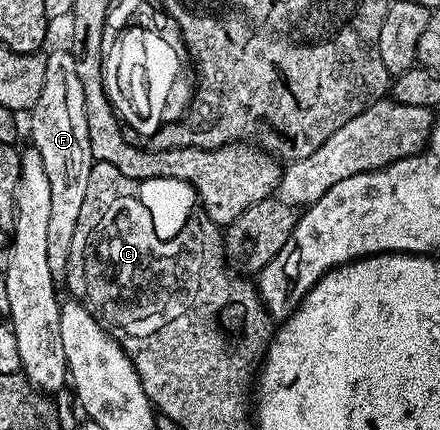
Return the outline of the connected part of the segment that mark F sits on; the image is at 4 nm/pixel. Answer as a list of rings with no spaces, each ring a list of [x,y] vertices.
[[[68,49],[57,50],[46,57],[47,76],[43,92],[31,111],[33,117],[32,149],[43,156],[43,172],[51,184],[51,216],[47,220],[47,264],[54,280],[64,279],[67,256],[83,199],[87,196],[87,180],[93,167],[91,144],[87,140],[87,116],[83,108],[83,84],[75,73],[75,60]]]

